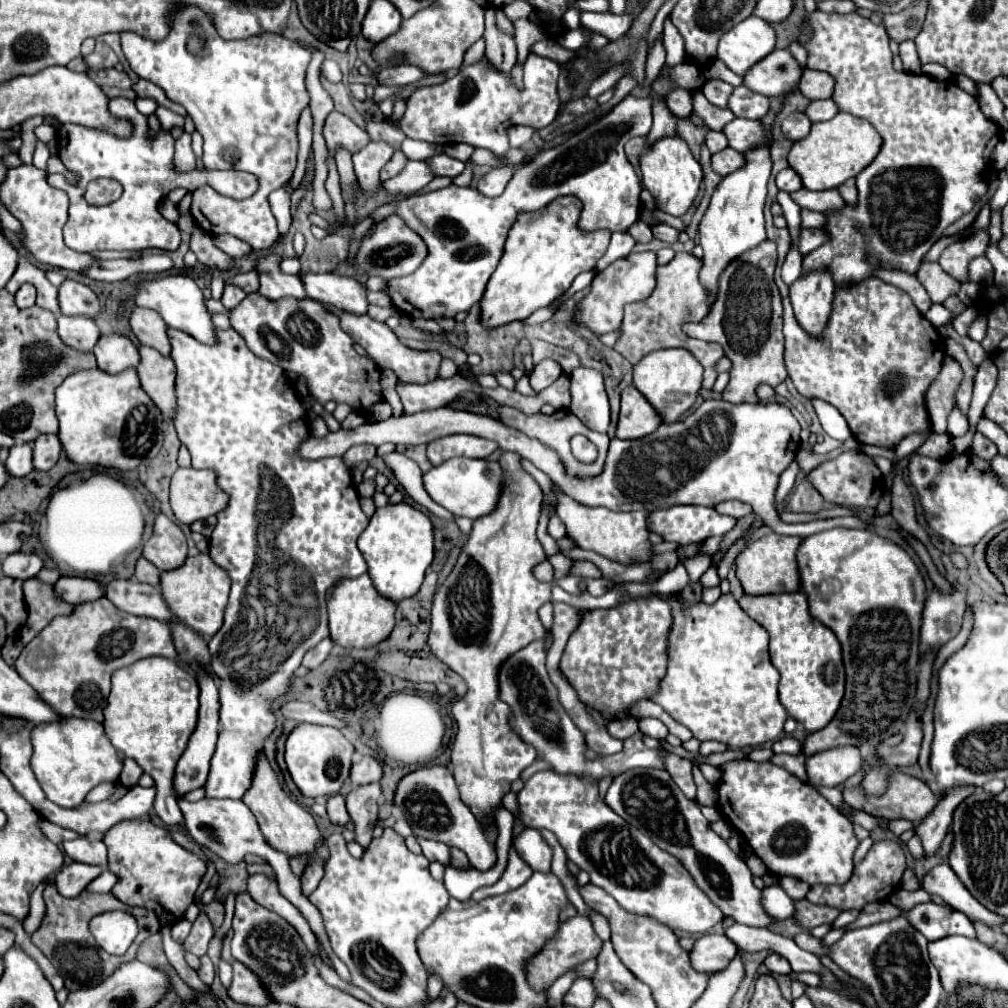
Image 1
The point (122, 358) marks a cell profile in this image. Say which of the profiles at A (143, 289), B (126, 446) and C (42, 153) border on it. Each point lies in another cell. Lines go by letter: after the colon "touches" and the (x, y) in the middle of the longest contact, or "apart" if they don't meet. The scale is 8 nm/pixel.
A: apart
B: touches (114, 373)
C: apart

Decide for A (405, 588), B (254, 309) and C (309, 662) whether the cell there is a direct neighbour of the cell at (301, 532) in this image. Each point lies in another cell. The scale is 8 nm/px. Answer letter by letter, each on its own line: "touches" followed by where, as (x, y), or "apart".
A: touches (359, 549)
B: touches (254, 353)
C: touches (313, 647)

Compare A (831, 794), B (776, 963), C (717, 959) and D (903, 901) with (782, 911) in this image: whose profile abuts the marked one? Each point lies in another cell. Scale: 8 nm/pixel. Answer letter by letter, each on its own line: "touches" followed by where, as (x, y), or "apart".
A: apart
B: apart
C: apart
D: apart

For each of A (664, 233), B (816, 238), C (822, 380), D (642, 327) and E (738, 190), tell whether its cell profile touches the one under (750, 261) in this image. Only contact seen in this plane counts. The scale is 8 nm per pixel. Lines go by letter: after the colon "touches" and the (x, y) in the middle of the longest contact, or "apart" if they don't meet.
A: apart
B: apart
C: touches (783, 338)
D: touches (701, 339)
E: touches (729, 265)

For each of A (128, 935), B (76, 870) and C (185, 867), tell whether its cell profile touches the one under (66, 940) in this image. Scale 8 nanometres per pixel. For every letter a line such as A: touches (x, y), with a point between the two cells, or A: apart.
A: touches (111, 910)
B: touches (65, 895)
C: touches (136, 905)

